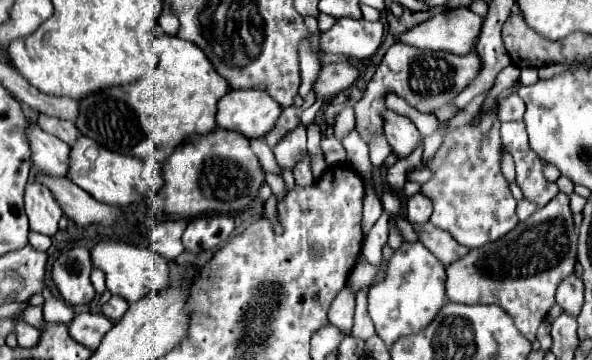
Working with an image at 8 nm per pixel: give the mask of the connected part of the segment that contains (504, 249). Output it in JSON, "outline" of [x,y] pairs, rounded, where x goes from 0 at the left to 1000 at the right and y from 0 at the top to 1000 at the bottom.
{"outline":[[[943,533],[919,578],[909,578],[895,606],[845,667],[797,689],[780,722],[753,739],[753,822],[760,839],[777,844],[838,844],[858,867],[895,950],[922,883],[926,861],[939,844],[939,800],[953,767],[963,767],[973,739],[973,639],[959,572],[959,544]]]}

